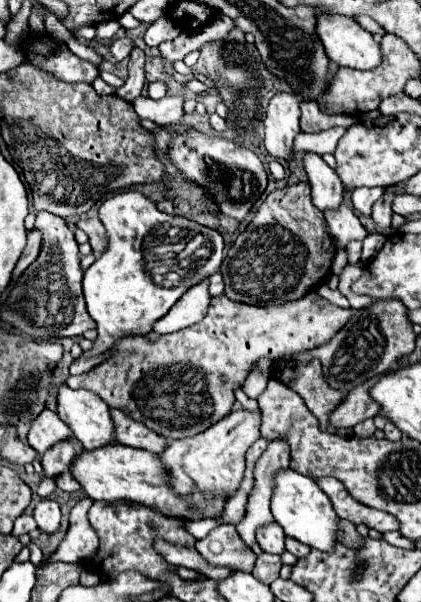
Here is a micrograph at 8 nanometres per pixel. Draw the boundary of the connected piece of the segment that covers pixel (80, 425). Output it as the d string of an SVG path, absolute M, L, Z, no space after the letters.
M66 384L60 386L60 390L58 390L58 416L70 426L70 430L74 432L74 436L82 442L82 446L86 450L102 448L106 444L116 442L110 408L98 394L94 394L90 390L70 390Z

